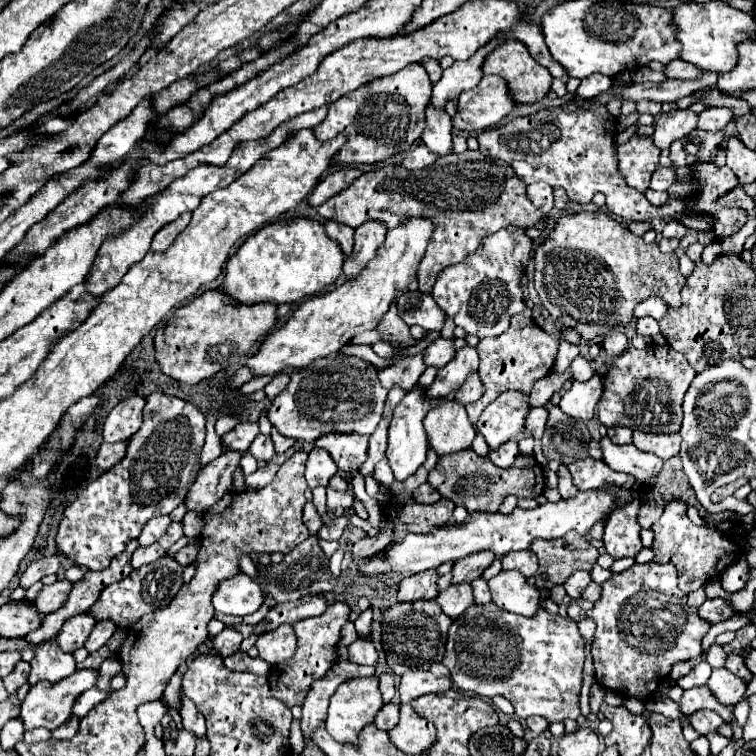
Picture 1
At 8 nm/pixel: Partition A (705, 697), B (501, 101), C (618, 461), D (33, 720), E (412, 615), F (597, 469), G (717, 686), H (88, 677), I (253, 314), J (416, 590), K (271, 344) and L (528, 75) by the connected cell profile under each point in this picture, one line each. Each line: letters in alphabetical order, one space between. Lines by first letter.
A
B
C
D H
E
F
G
I
J
K
L

